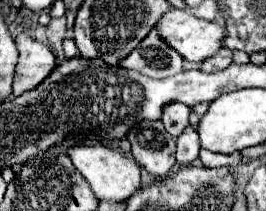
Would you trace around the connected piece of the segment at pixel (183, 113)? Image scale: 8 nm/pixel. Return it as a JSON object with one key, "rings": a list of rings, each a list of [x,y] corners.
{"rings":[[[173,102],[171,106],[165,106],[163,108],[163,118],[161,118],[161,122],[165,124],[165,130],[177,138],[183,132],[183,126],[189,124],[189,112],[191,110],[187,106],[179,104],[179,102]]]}

